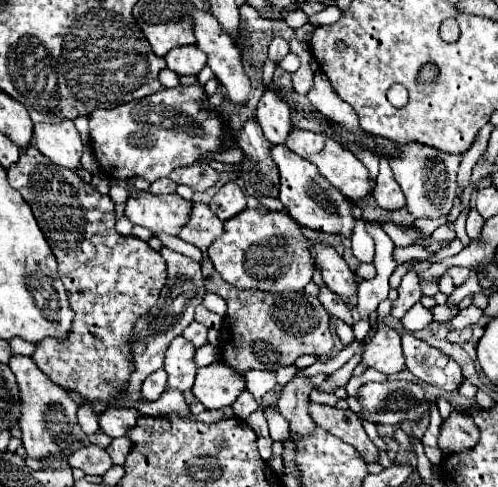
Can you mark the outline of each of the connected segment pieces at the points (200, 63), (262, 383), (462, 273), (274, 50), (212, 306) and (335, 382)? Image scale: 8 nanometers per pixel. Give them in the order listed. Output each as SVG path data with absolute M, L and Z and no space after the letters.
M195 44L191 46L177 46L167 56L167 68L177 74L199 74L207 64L207 54L199 50Z
M247 370L243 376L245 376L245 382L247 382L247 390L249 390L257 400L261 400L261 396L267 394L269 390L273 390L275 384L277 384L273 372Z
M453 266L453 268L447 268L447 272L445 274L449 274L451 278L453 278L453 282L455 282L455 286L461 286L467 278L469 278L469 270L467 268L457 268L457 266Z
M275 36L269 44L269 60L279 64L287 54L289 54L289 44L281 36Z
M207 292L201 304L203 304L207 310L211 310L211 312L215 312L215 314L219 314L219 316L225 316L225 314L227 314L227 302L223 302L223 298L217 296L217 294Z
M353 356L343 368L339 368L337 372L333 372L323 384L321 384L321 390L325 390L325 392L333 392L333 388L335 386L345 386L347 382L349 382L349 378L351 378L351 374L353 374L353 368L357 366L357 362L359 362L359 358L357 356Z

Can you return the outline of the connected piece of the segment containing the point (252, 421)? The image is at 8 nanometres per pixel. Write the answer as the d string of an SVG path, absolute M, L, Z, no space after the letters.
M261 409L253 412L247 420L245 420L247 425L249 425L255 431L258 438L270 437L267 420L265 418L264 412Z

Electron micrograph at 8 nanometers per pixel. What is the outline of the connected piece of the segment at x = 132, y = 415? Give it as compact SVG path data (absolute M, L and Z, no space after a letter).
M107 408L99 416L99 426L111 438L119 438L125 436L131 430L131 426L135 426L139 416L141 414L135 408Z

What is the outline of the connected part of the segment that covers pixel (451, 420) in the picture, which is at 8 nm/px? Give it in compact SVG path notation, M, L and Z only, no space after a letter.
M453 410L449 418L443 420L439 434L439 448L443 452L469 450L477 444L477 440L479 440L479 430L473 424L471 416L463 414L463 410Z

